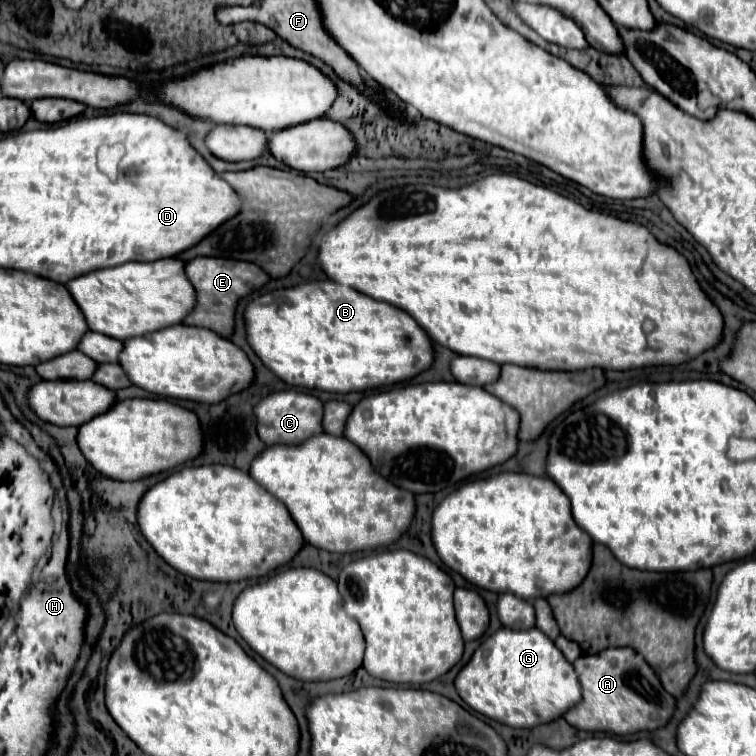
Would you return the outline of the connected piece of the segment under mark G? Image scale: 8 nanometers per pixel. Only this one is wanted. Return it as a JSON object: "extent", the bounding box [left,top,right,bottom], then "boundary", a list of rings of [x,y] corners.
{"extent":[455,628,581,728],"boundary":[[[509,628],[497,630],[459,672],[455,688],[473,710],[513,728],[533,728],[553,722],[581,700],[573,664],[537,628],[523,632]]]}

